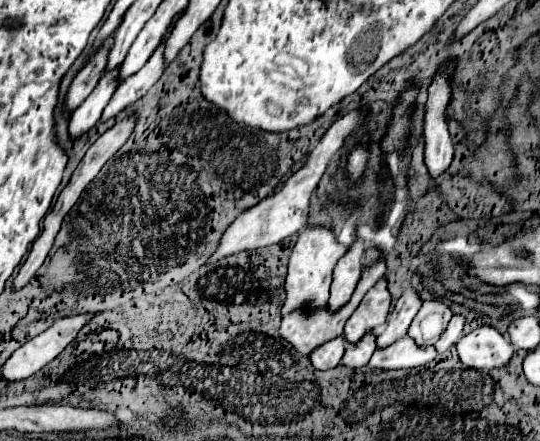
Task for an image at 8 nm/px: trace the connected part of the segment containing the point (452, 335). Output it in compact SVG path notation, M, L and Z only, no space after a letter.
M453 314L453 318L449 320L449 326L447 330L441 334L441 338L435 342L435 348L437 352L445 352L449 346L453 346L459 338L461 338L461 332L463 332L463 326L465 326L465 316L461 314Z

